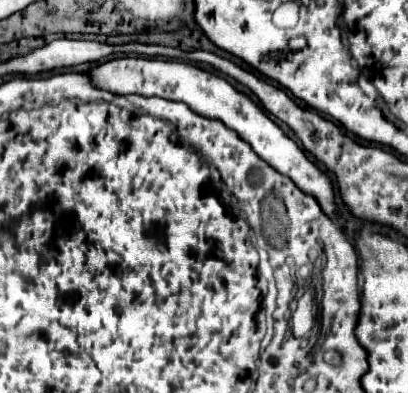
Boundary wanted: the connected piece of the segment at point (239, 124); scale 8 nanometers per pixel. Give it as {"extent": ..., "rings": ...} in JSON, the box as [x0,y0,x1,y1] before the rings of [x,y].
{"extent":[87,57,339,221],"rings":[[[121,57],[121,59],[111,59],[103,65],[97,65],[87,71],[89,81],[103,89],[111,91],[115,95],[143,95],[143,97],[163,97],[163,99],[173,99],[189,105],[193,113],[207,117],[207,119],[217,119],[223,121],[225,127],[233,129],[243,141],[251,145],[251,149],[265,159],[273,169],[279,173],[287,175],[293,179],[293,183],[303,191],[309,193],[311,197],[317,199],[321,205],[323,213],[331,217],[333,221],[339,221],[339,211],[335,205],[335,193],[333,193],[333,183],[327,173],[323,173],[313,161],[305,157],[305,153],[297,147],[295,141],[291,141],[283,131],[261,111],[247,95],[239,93],[235,87],[231,87],[225,79],[215,77],[207,71],[201,71],[195,65],[189,63],[179,63],[179,61],[159,61],[159,59],[143,59],[143,57]]]}

